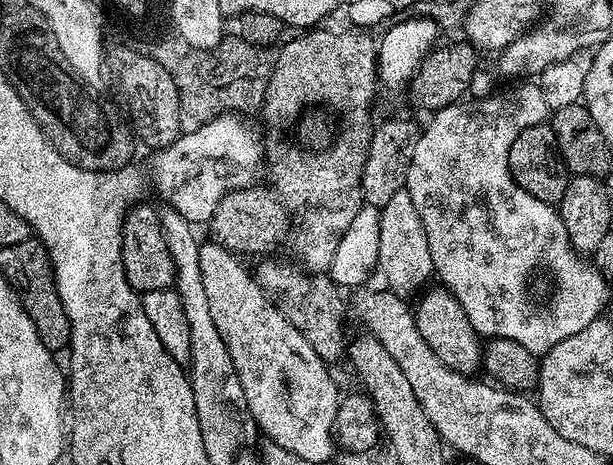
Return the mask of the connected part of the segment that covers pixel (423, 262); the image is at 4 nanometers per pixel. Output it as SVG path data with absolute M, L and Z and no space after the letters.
M404 189L393 193L393 198L381 208L381 246L377 248L379 265L378 274L388 288L402 297L422 292L432 278L435 266L429 253L429 241L425 237L425 225L421 225L421 217L417 214L417 205L413 205L413 197Z

